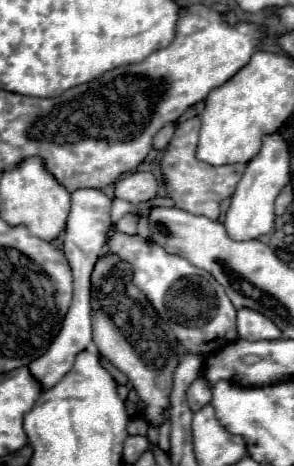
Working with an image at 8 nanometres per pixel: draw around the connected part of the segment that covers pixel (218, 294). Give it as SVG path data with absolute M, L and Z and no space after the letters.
M115 225L107 229L105 235L109 243L109 251L115 253L121 261L131 265L131 283L139 287L159 317L171 325L175 337L183 343L187 351L195 353L211 353L219 345L227 341L235 341L235 307L227 295L223 295L223 287L211 279L205 271L193 267L187 259L179 255L167 253L161 245L151 243L151 239L143 239L139 235L127 235L117 231Z

